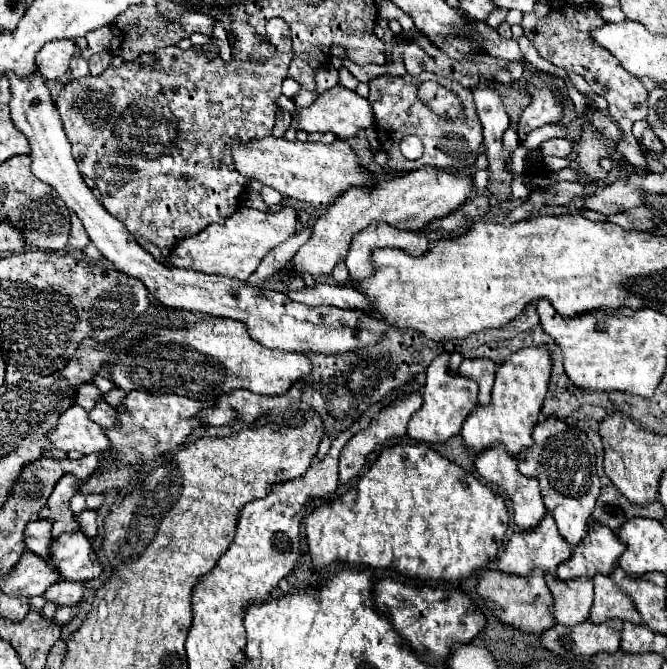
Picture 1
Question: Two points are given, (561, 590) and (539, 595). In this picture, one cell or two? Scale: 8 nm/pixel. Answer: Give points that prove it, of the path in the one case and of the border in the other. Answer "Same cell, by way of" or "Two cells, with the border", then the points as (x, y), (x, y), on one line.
Two cells, with the border (545, 575), (546, 584), (548, 585), (548, 588), (550, 589), (552, 595), (552, 601), (549, 611), (550, 614), (554, 617), (556, 624)

